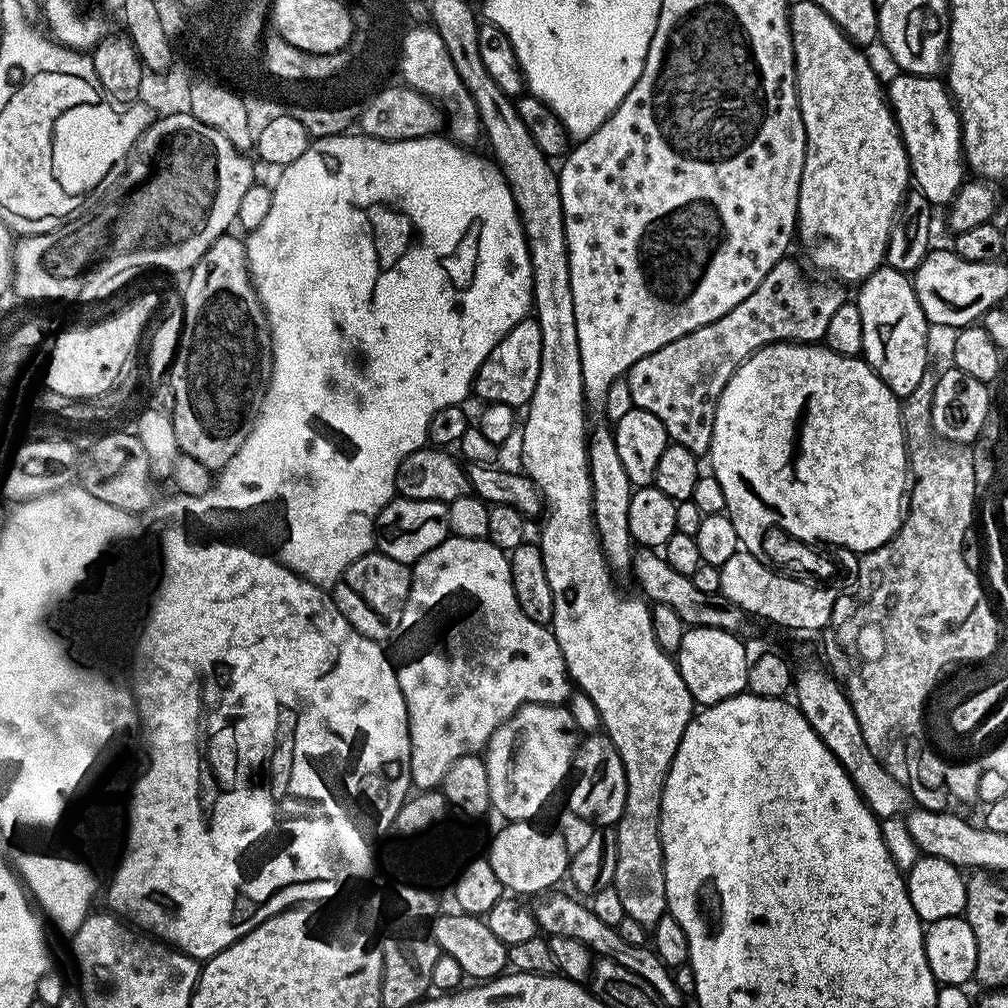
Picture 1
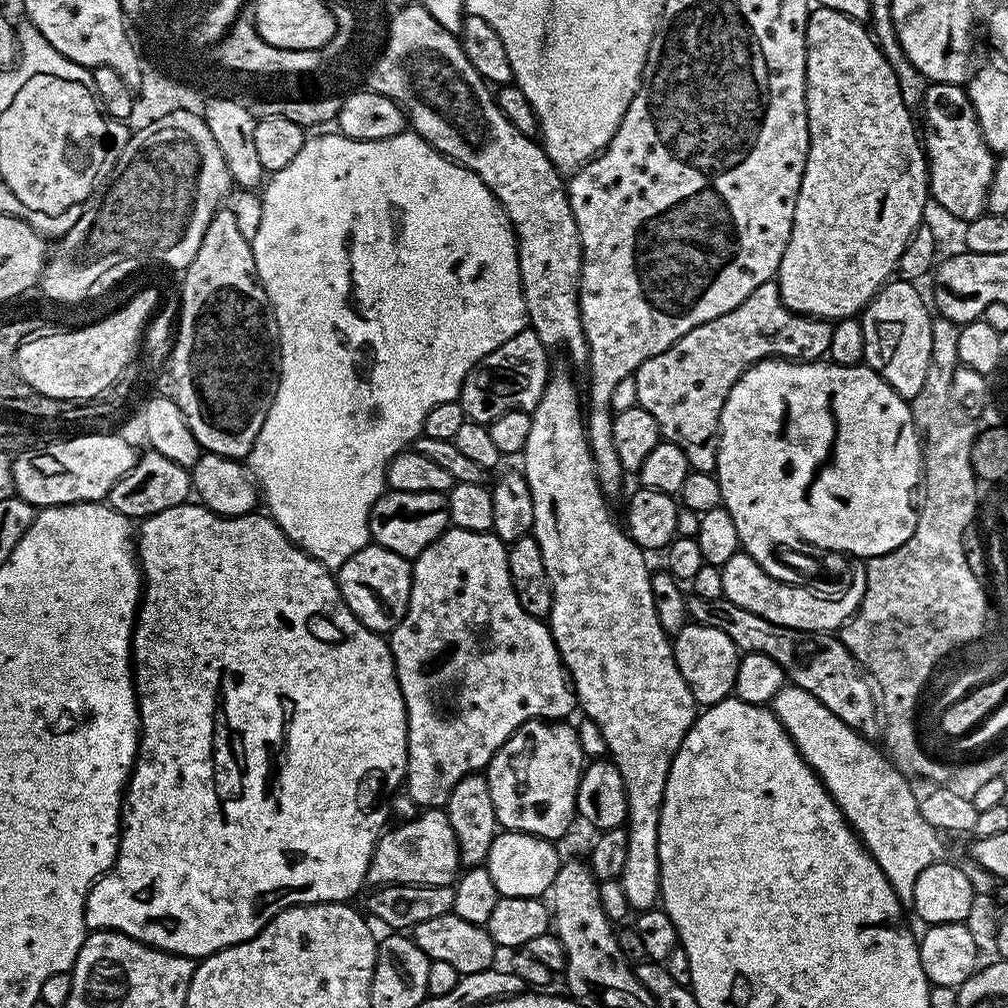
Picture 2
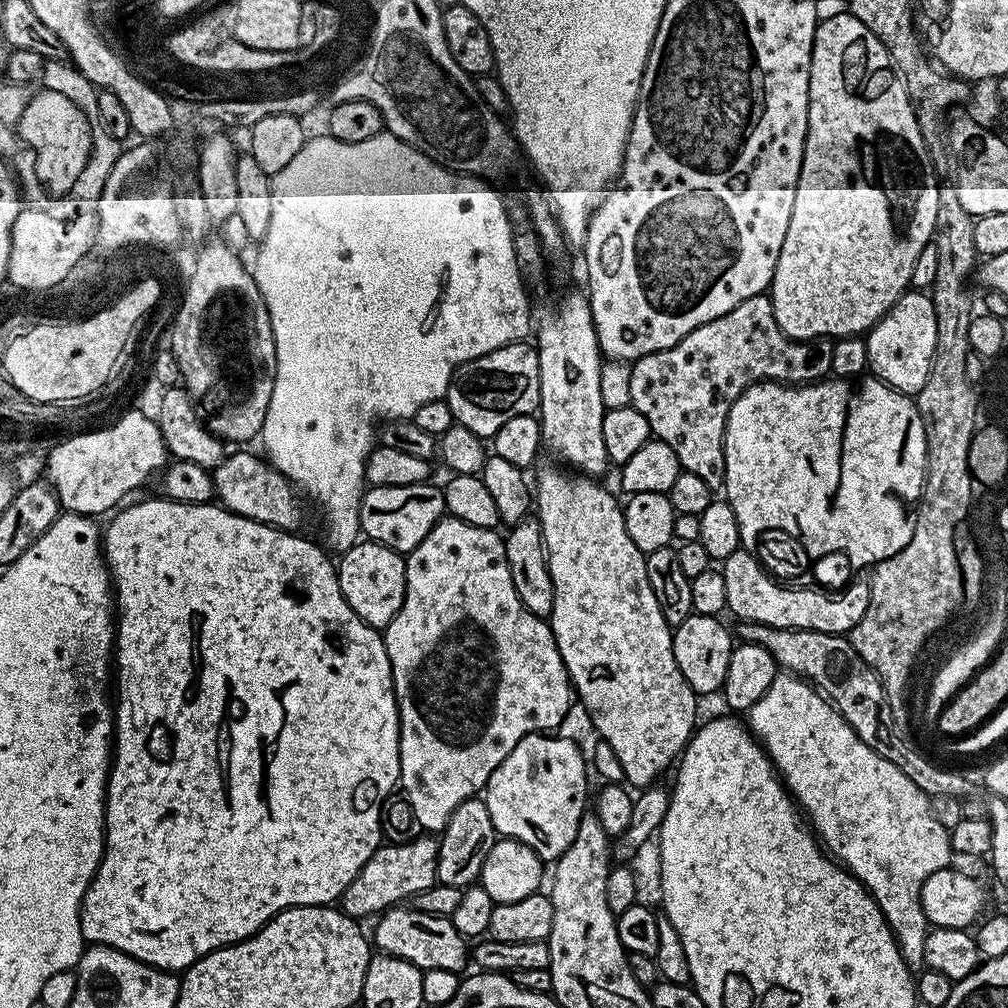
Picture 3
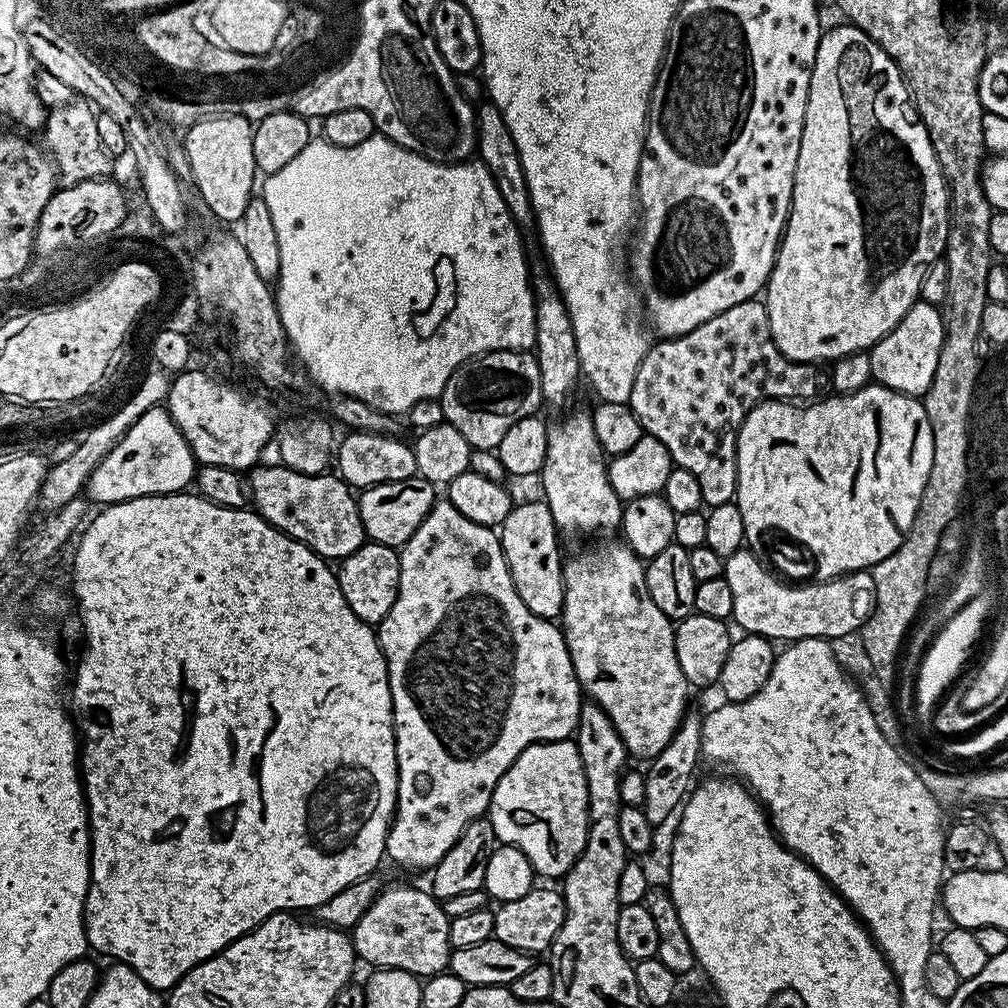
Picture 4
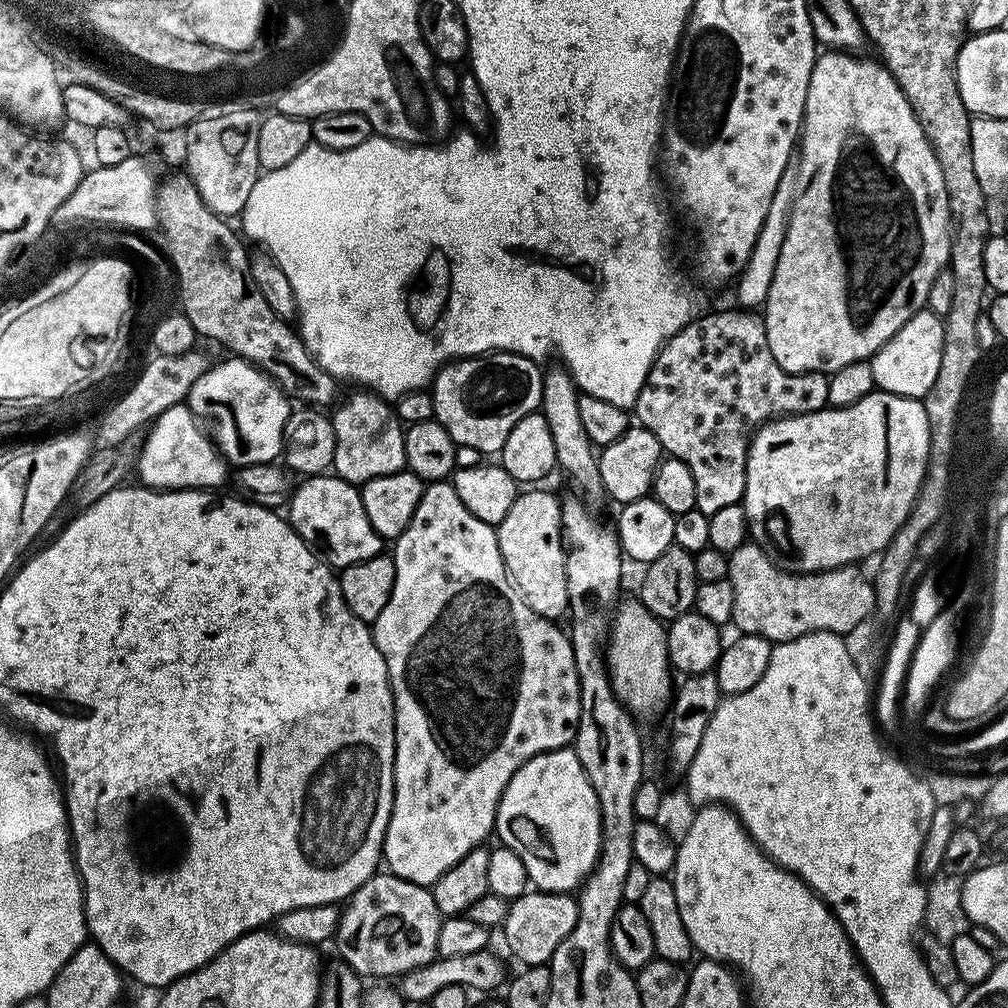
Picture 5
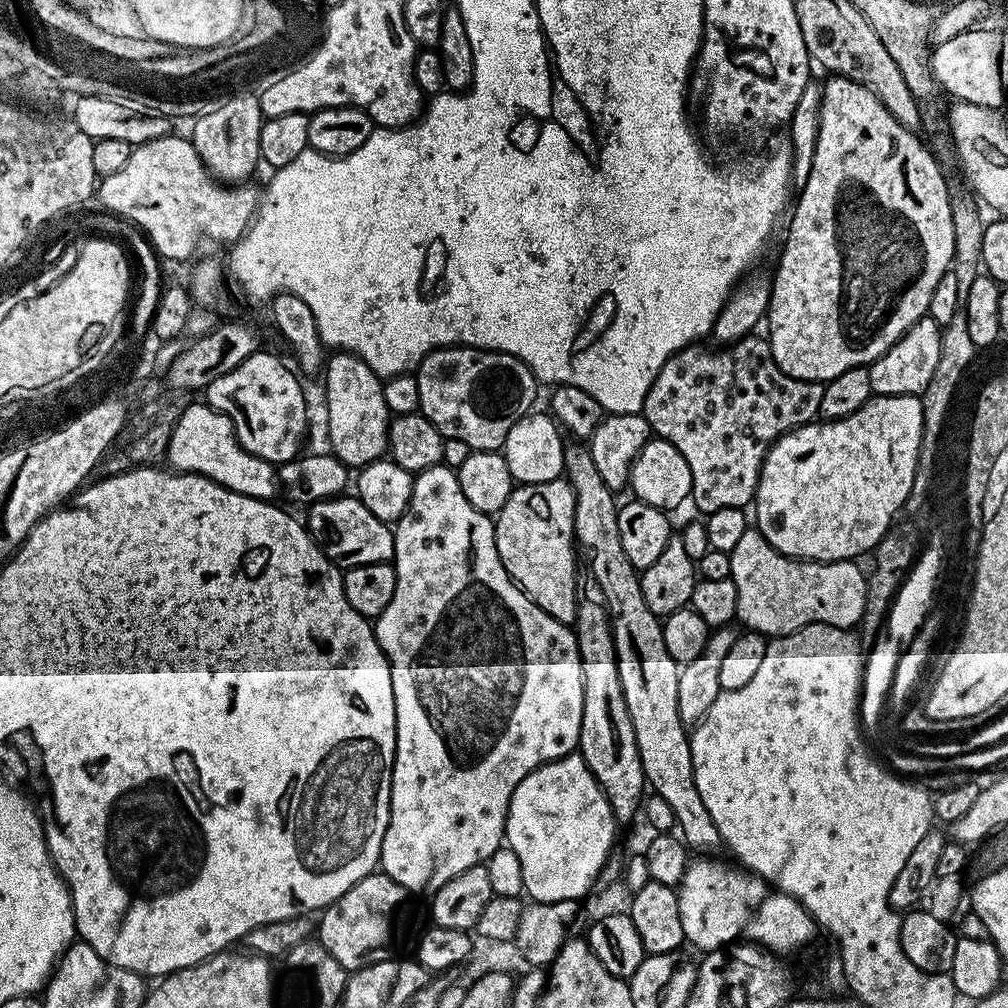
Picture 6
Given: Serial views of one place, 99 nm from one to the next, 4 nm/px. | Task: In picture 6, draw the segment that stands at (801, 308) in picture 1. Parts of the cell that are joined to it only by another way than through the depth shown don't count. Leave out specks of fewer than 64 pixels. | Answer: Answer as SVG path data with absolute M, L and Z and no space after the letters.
M749 334L743 336L735 344L721 347L716 351L720 352L703 352L700 346L689 346L673 354L662 366L662 370L658 370L658 378L654 378L654 382L644 399L644 411L642 413L648 425L652 428L653 433L659 439L669 440L678 450L678 454L682 454L682 458L686 458L686 463L690 465L690 474L692 475L692 494L690 500L691 503L696 503L696 508L701 512L700 514L707 514L714 510L726 510L727 508L747 509L756 499L756 487L760 481L760 471L768 453L768 447L779 436L783 436L785 432L793 432L795 428L801 428L803 424L813 423L820 416L820 403L822 402L822 394L824 393L823 383L799 380L793 376L786 375L774 362L772 348L768 345L767 339L763 335Z

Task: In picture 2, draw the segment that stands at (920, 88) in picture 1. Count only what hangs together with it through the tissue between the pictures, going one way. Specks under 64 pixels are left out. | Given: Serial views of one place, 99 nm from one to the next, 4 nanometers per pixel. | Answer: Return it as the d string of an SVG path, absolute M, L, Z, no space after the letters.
M929 83L922 92L924 104L924 124L922 120L922 143L924 155L928 157L928 191L934 204L944 212L949 212L959 222L978 218L986 204L988 187L992 175L996 173L997 157L992 149L986 146L982 138L980 123L967 91L959 84Z

